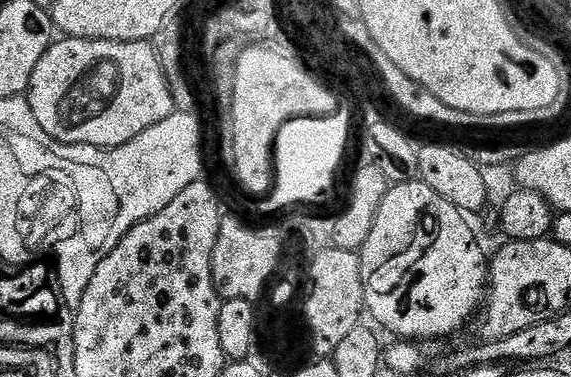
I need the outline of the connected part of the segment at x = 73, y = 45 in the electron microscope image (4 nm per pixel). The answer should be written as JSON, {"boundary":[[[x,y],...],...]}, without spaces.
{"boundary":[[[59,38],[40,57],[28,92],[40,129],[57,143],[119,147],[174,114],[172,93],[153,42]]]}

